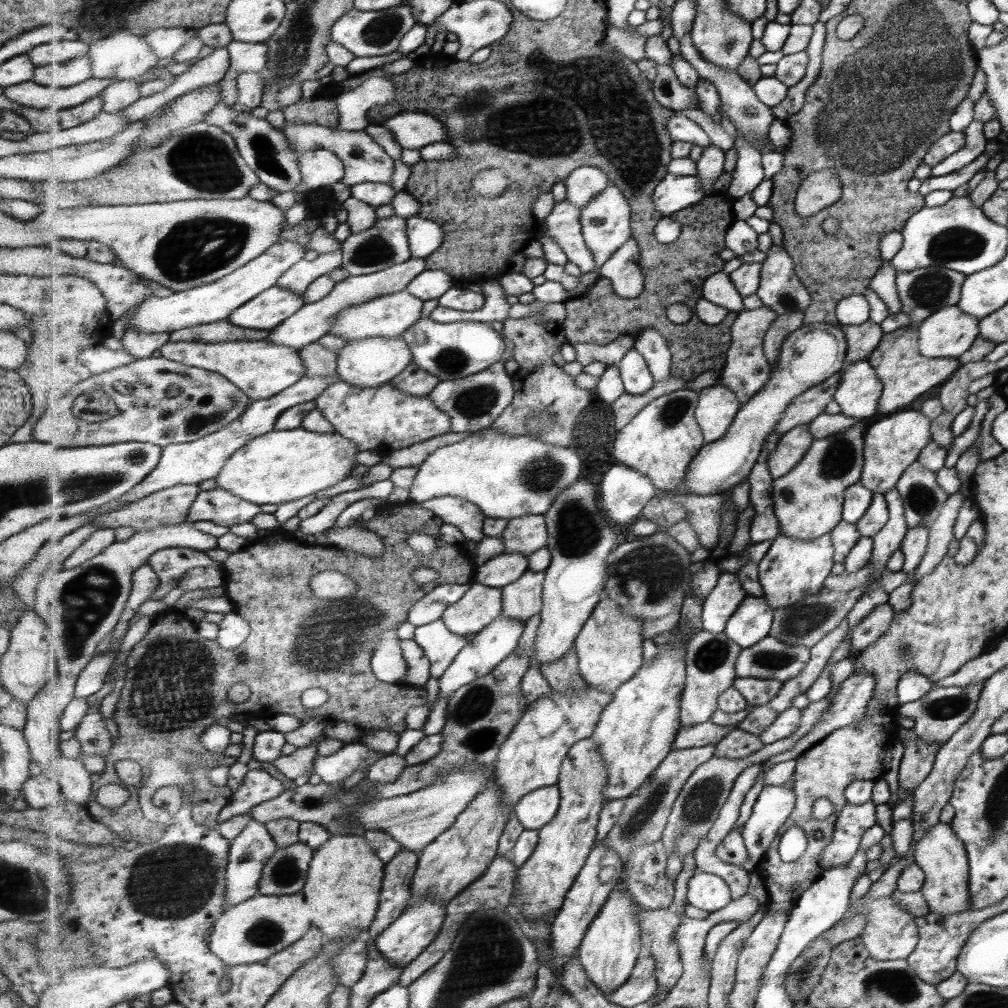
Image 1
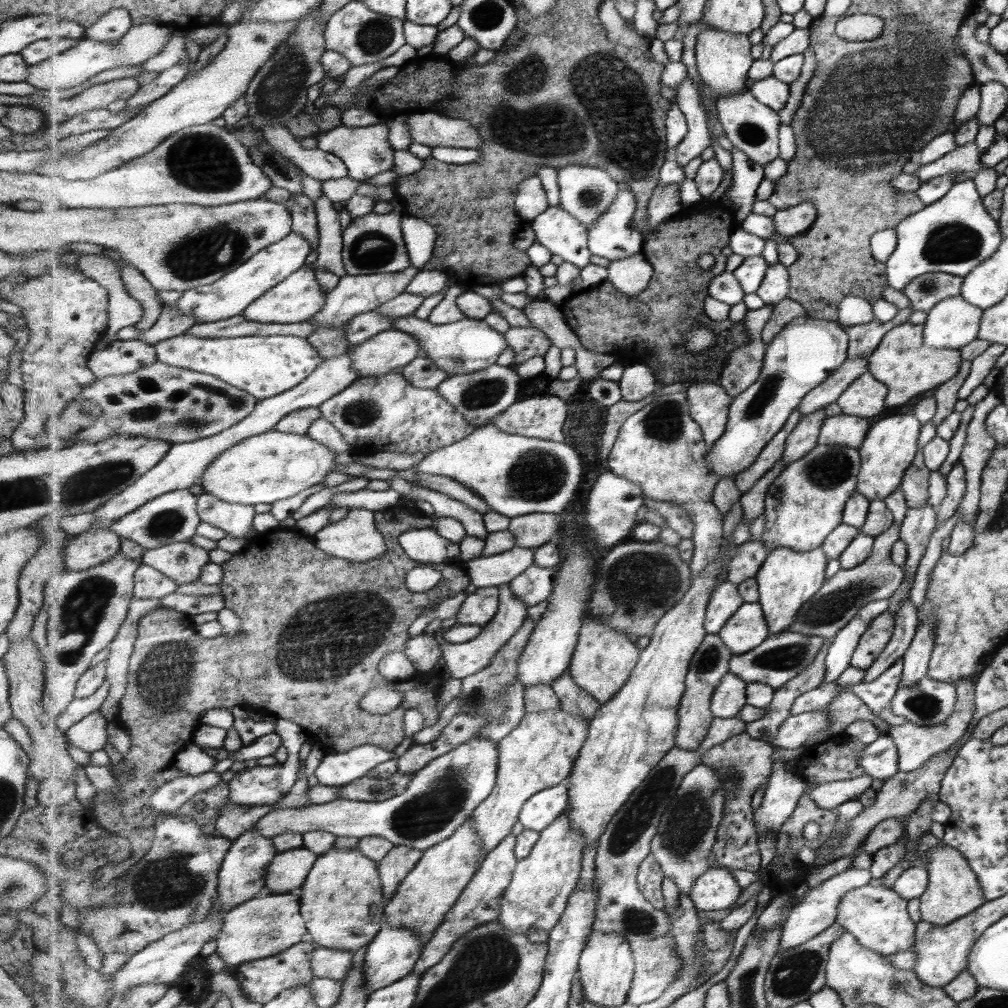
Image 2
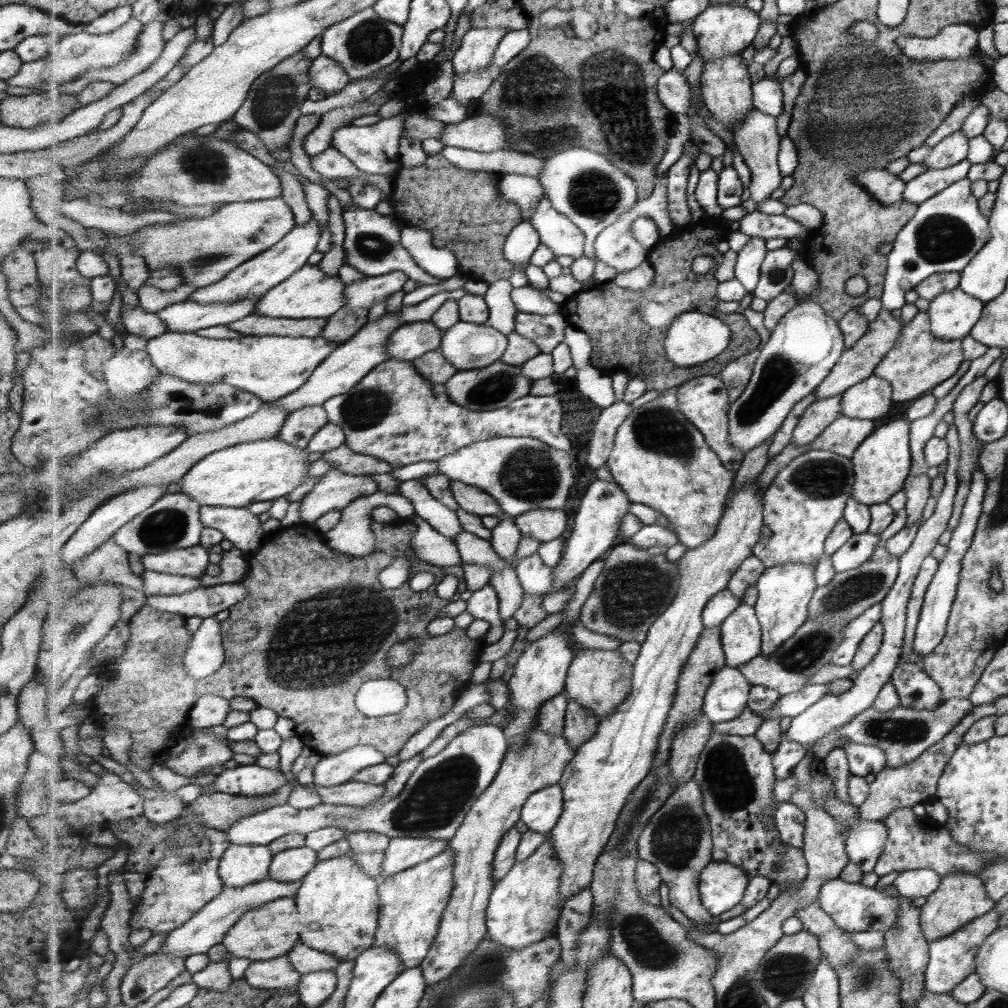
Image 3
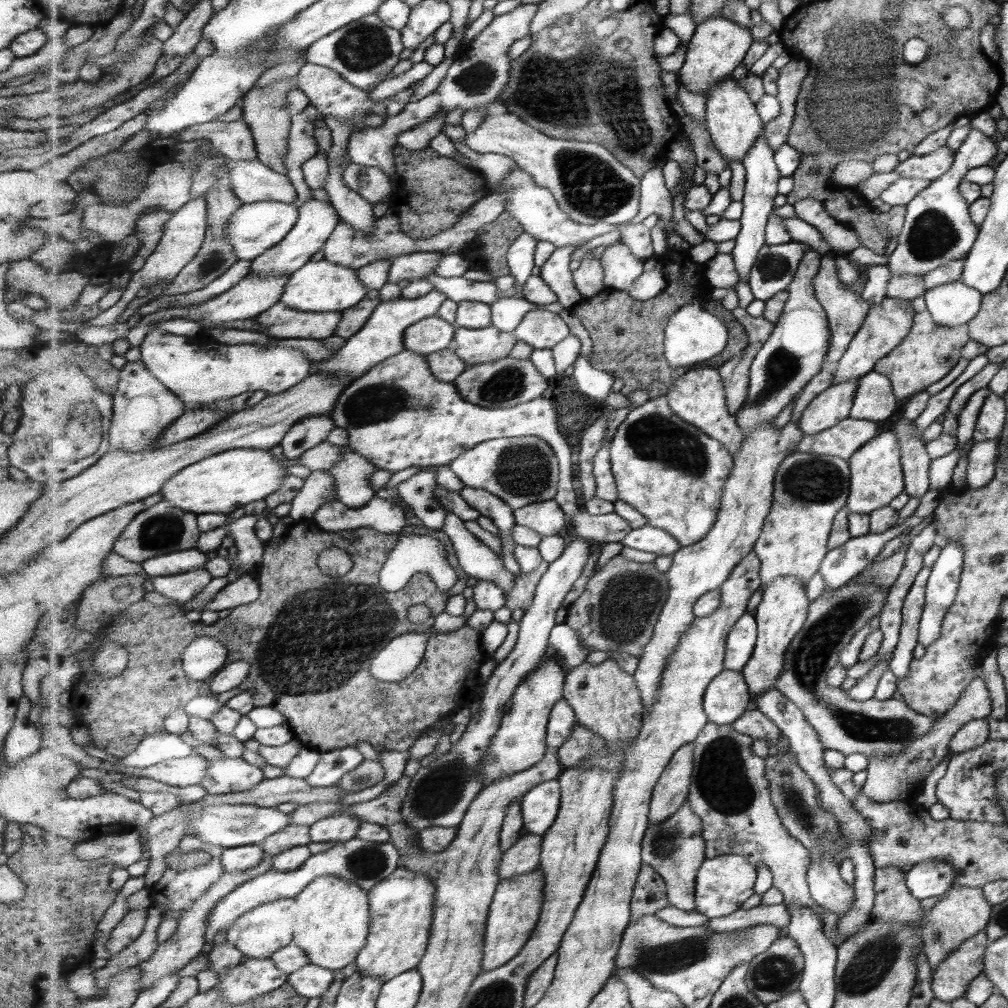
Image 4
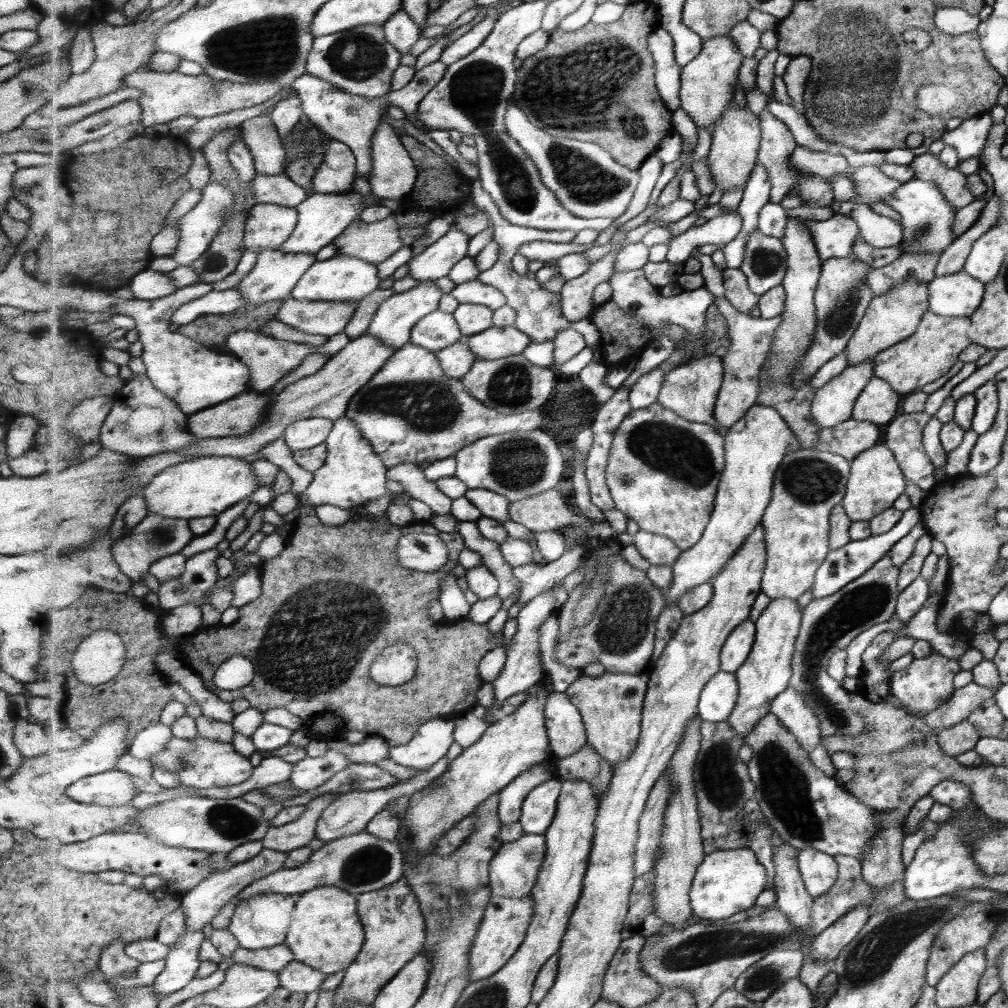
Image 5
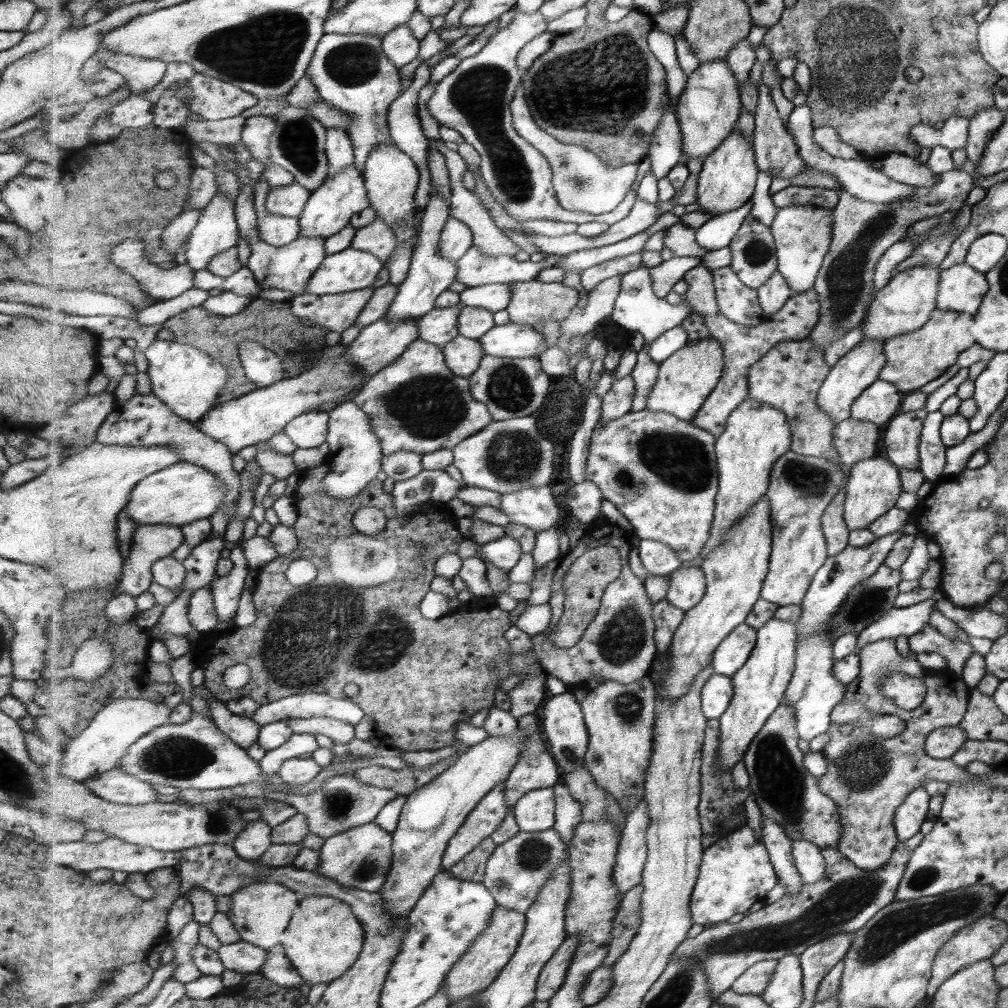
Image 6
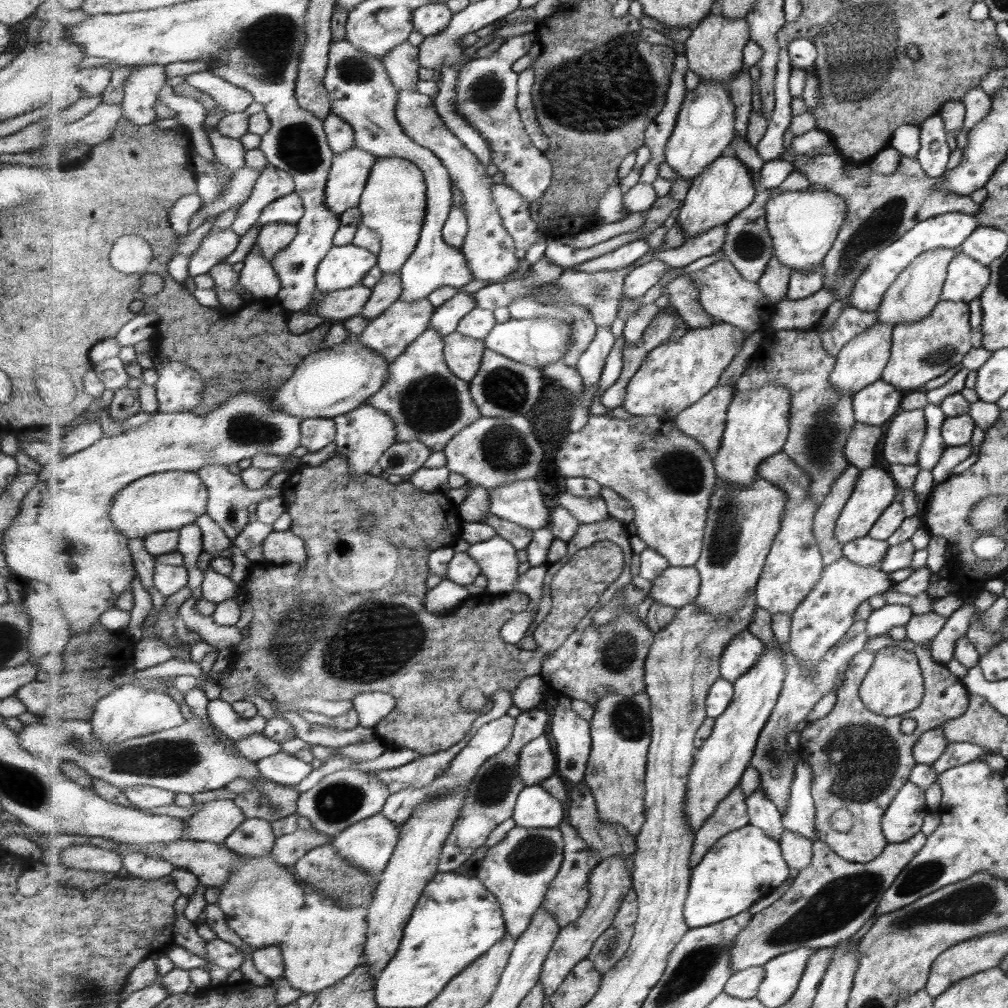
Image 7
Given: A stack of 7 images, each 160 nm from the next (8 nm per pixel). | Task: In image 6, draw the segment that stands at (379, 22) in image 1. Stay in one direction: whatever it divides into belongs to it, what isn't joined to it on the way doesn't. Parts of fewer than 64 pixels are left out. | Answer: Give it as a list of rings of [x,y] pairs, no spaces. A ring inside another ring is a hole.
[[[325,34],[316,48],[316,53],[313,55],[307,75],[312,78],[315,88],[318,89],[320,96],[335,109],[347,111],[352,116],[352,123],[348,128],[350,138],[354,144],[354,153],[356,154],[356,165],[363,173],[368,161],[369,155],[376,148],[392,140],[390,124],[387,119],[387,110],[393,105],[396,98],[401,96],[401,75],[399,70],[394,65],[394,61],[387,56],[383,50],[383,39],[379,36],[359,34]]]

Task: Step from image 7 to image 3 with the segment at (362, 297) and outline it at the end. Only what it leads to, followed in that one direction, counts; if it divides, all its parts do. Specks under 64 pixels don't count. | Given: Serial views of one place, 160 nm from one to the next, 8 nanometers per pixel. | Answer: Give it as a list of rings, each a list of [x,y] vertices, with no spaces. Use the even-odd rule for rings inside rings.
[[[253,313],[237,322],[227,324],[227,326],[231,330],[247,336],[307,336],[315,338],[322,335],[327,321],[328,318],[273,318]]]

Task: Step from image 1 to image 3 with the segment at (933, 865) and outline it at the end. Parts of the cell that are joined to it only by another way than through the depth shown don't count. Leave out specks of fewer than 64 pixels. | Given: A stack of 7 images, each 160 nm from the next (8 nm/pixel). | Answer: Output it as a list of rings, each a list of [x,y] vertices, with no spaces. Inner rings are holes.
[[[952,872],[940,876],[939,886],[919,909],[919,927],[927,943],[947,936],[975,918],[985,915],[994,906],[994,901],[987,896],[981,879],[967,872]]]

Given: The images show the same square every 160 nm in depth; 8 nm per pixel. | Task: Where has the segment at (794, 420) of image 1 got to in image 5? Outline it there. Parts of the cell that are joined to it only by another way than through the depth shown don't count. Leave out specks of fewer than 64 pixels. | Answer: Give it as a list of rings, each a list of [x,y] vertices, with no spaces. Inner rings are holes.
[[[904,280],[882,295],[874,295],[865,314],[858,322],[857,330],[850,336],[845,346],[847,365],[861,363],[865,359],[873,359],[879,351],[893,347],[895,343],[901,342],[915,332],[923,313],[928,311],[926,285],[916,280]]]

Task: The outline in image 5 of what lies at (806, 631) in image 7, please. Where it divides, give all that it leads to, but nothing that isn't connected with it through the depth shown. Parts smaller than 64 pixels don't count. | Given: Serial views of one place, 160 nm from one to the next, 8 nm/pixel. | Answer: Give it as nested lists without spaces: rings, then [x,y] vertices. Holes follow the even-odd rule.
[[[910,507],[902,513],[902,519],[894,524],[889,531],[883,534],[869,535],[863,540],[850,541],[845,546],[837,549],[830,549],[828,557],[824,560],[822,567],[819,568],[818,575],[812,589],[814,598],[825,598],[839,592],[840,588],[847,585],[862,573],[871,568],[874,562],[877,562],[886,552],[899,540],[903,538],[912,526],[921,521],[918,508]],[[790,686],[776,696],[770,713],[779,718],[807,752],[822,744],[822,724],[796,688]]]

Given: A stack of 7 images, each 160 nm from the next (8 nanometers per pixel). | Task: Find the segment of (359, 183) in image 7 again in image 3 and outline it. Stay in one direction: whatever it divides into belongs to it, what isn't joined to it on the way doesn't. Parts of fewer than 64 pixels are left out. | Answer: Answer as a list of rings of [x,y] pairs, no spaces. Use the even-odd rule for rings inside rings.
[[[315,218],[305,224],[298,224],[274,248],[271,247],[258,256],[254,256],[253,259],[246,260],[223,280],[198,288],[197,292],[190,296],[190,299],[201,304],[231,304],[241,299],[261,298],[267,294],[267,291],[285,282],[295,272],[306,266],[310,256],[318,251],[319,241],[322,240],[322,231],[322,224]]]

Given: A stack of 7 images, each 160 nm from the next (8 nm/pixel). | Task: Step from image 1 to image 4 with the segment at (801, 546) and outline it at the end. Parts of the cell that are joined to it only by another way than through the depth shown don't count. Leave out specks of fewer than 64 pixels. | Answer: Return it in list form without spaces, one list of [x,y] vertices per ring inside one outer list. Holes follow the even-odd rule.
[[[779,576],[762,588],[763,602],[758,606],[757,612],[758,642],[750,662],[742,670],[752,694],[750,710],[758,708],[756,696],[776,688],[779,677],[784,671],[787,649],[792,640],[802,631],[810,612],[812,600],[807,594],[807,587],[797,577]]]

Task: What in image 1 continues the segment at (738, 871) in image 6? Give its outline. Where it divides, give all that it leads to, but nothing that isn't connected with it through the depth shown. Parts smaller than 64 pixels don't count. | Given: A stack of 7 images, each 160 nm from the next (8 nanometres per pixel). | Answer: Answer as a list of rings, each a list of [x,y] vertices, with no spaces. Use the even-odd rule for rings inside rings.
[[[696,872],[688,888],[688,903],[709,914],[725,908],[734,898],[730,883],[713,872]]]

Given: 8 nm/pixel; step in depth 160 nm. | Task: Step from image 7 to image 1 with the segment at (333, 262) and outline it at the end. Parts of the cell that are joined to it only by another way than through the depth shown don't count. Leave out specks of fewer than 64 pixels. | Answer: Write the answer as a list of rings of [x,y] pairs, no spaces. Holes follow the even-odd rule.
[[[275,285],[263,291],[253,300],[246,302],[241,308],[235,310],[228,320],[243,328],[256,328],[269,331],[281,325],[283,321],[293,316],[296,312],[299,312],[305,306],[305,303],[304,294],[298,295],[295,291]]]

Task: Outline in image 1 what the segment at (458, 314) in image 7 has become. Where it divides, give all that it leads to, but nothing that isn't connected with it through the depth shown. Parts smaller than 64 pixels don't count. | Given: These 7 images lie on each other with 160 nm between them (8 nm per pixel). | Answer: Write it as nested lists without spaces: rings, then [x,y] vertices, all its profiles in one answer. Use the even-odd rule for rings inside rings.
[[[374,336],[366,339],[352,340],[338,353],[338,373],[341,380],[360,387],[378,387],[391,383],[409,364],[414,362],[414,356],[401,336]]]

